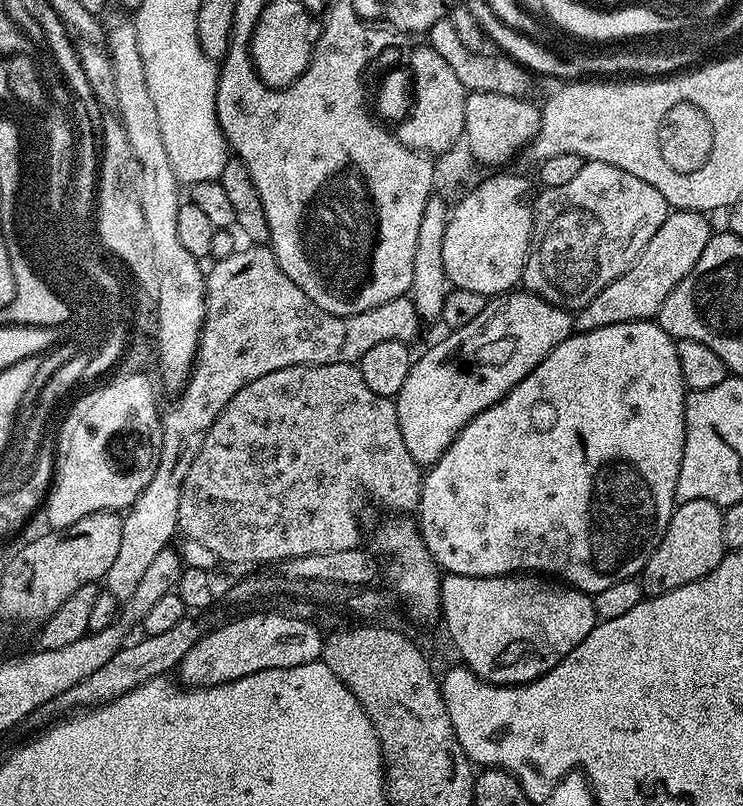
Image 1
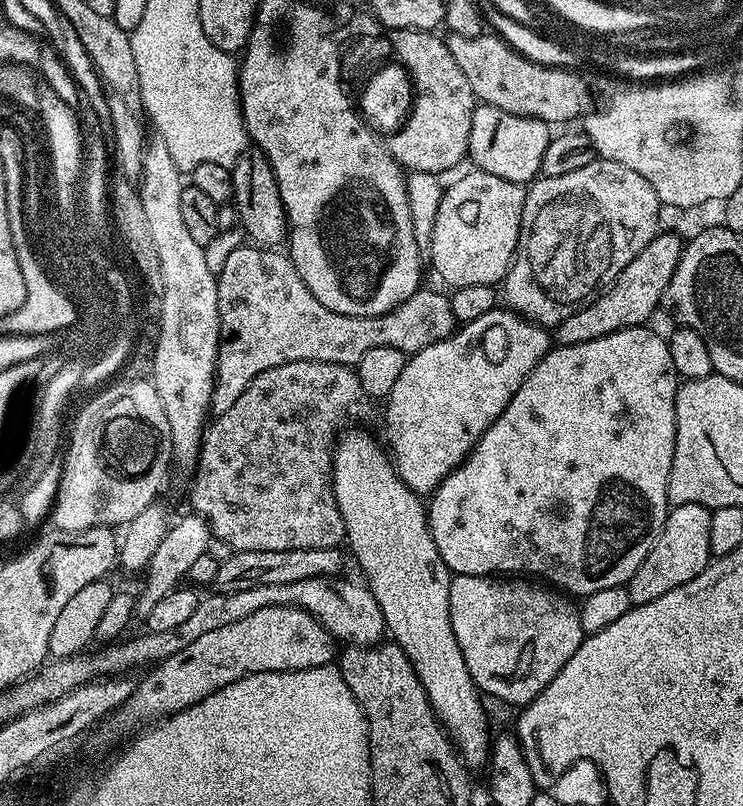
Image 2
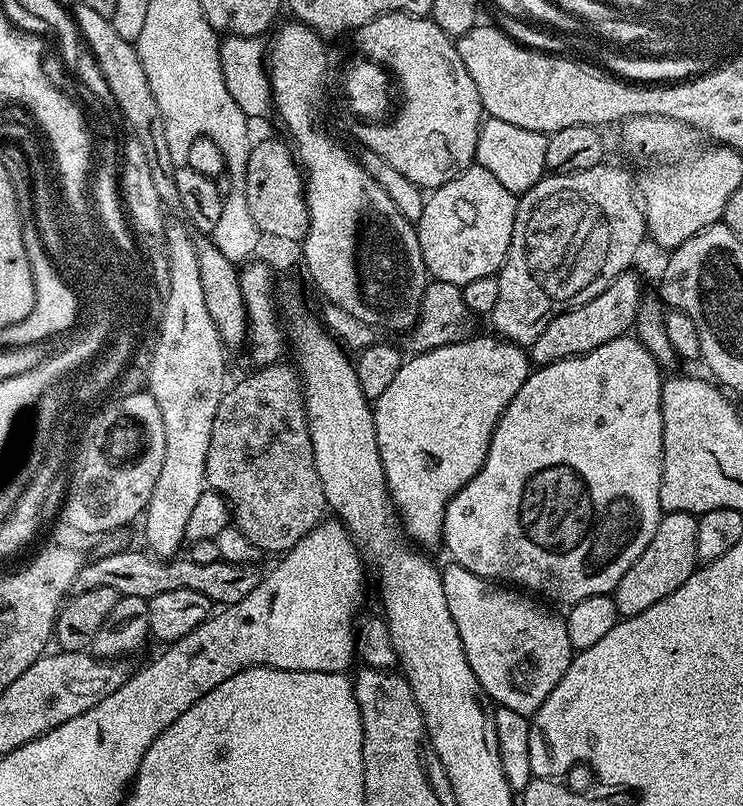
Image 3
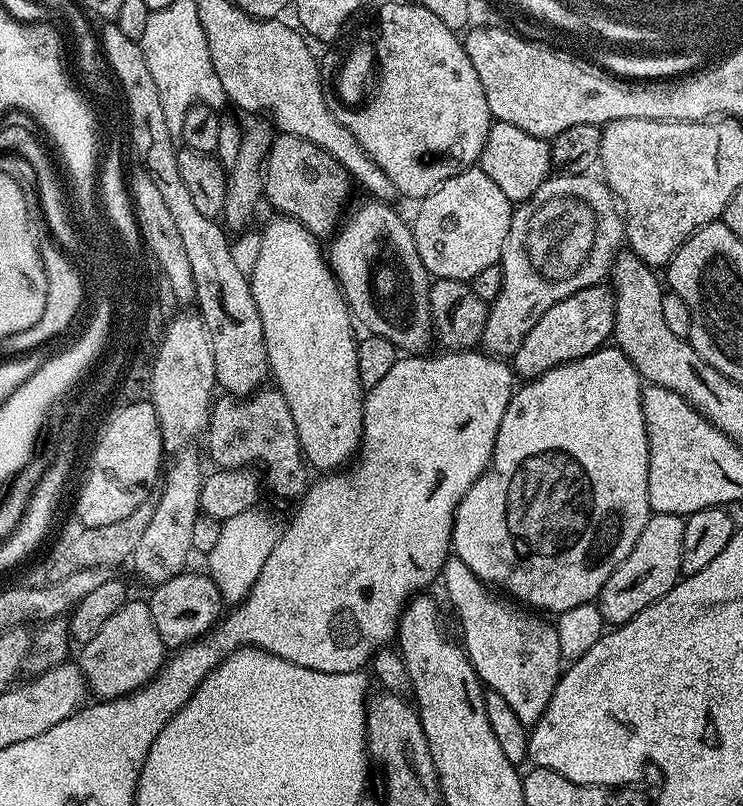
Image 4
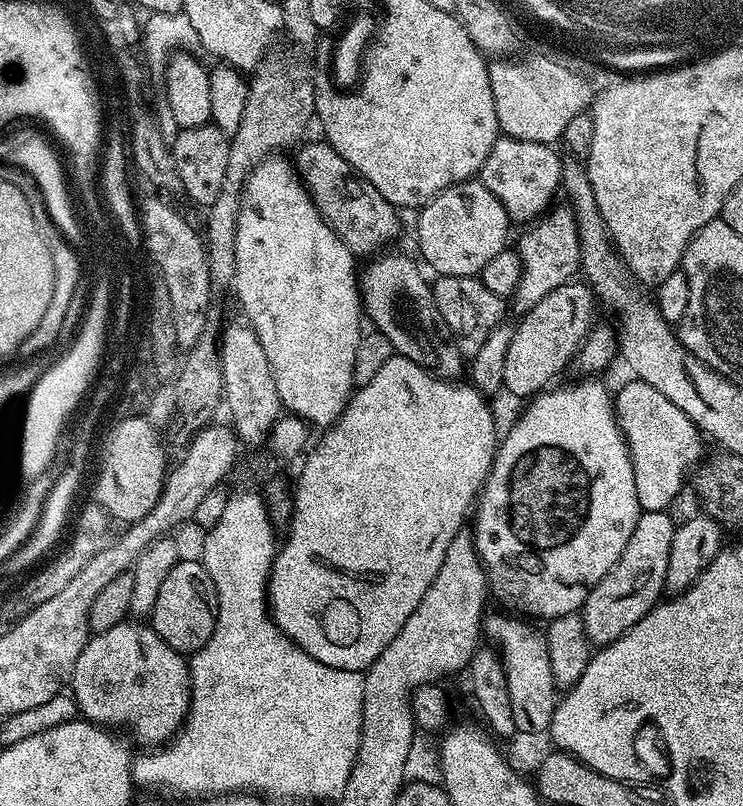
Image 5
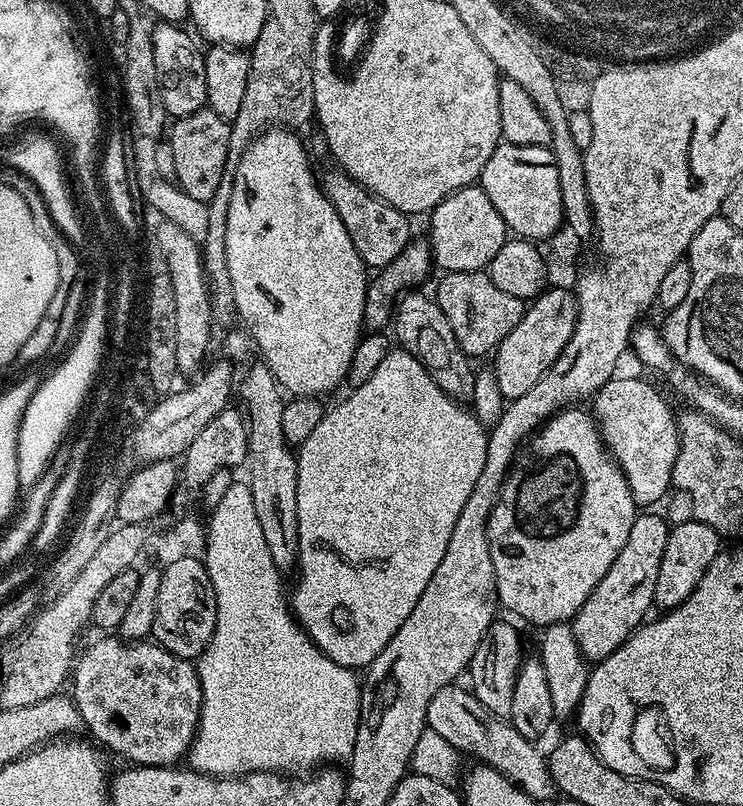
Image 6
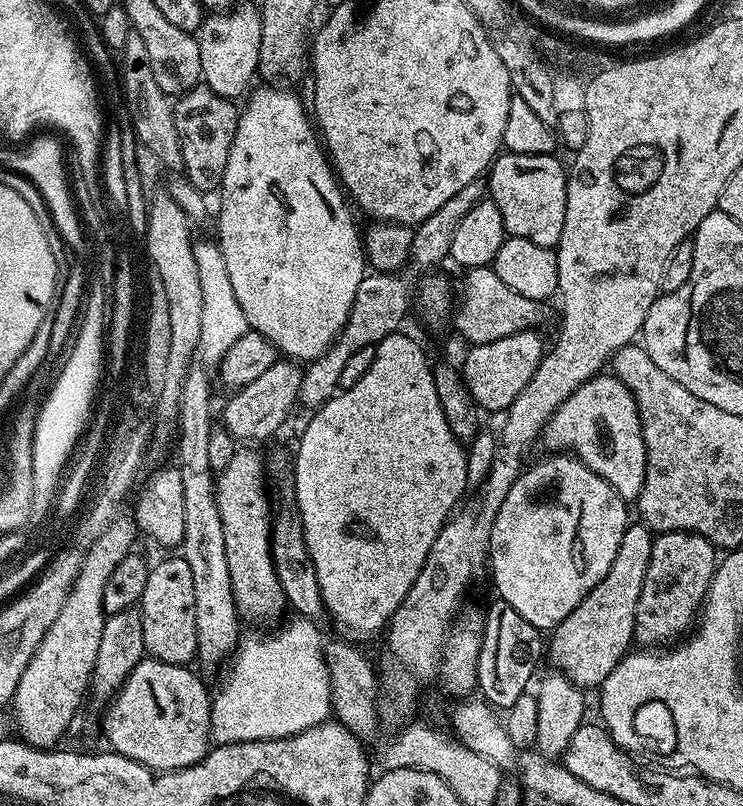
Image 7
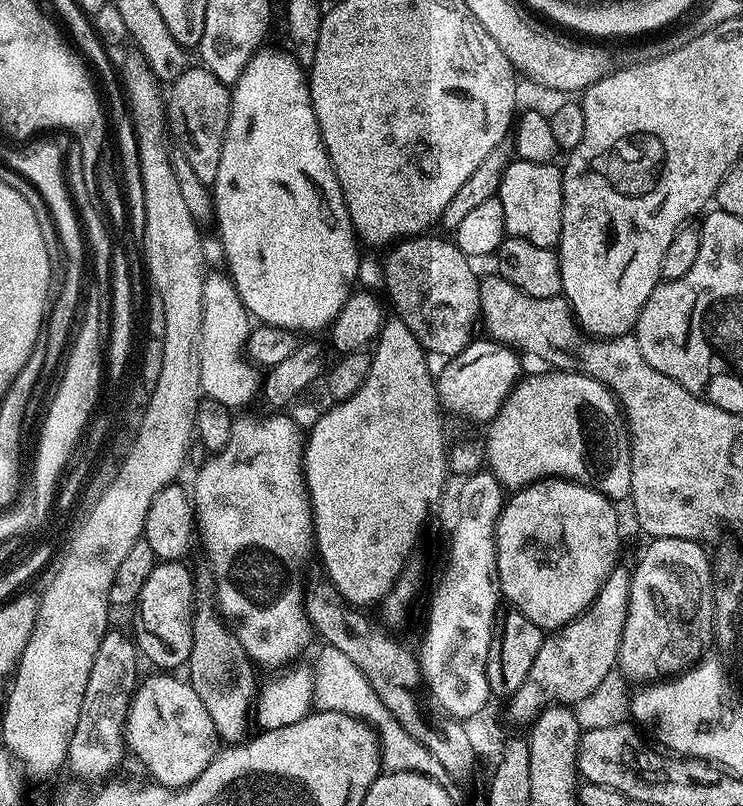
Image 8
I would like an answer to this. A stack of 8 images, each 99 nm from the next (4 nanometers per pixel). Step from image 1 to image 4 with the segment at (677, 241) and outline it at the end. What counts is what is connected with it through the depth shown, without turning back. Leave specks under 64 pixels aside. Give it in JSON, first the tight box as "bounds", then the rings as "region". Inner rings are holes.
{"bounds":[511,283,616,381],"region":[[[607,283],[583,288],[578,294],[570,294],[570,298],[562,298],[562,302],[554,302],[554,306],[534,322],[534,330],[526,334],[522,346],[518,346],[516,355],[511,357],[515,375],[524,376],[525,381],[534,380],[560,364],[581,360],[605,347],[613,339],[615,317],[616,295]]]}

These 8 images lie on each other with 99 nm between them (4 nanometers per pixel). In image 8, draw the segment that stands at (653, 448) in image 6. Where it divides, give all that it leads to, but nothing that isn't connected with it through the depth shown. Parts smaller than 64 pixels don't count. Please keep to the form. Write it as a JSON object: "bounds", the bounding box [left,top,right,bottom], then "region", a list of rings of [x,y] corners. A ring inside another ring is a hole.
{"bounds":[487,370,632,502],"region":[[[579,370],[571,371],[536,372],[517,379],[499,414],[487,425],[487,467],[508,490],[555,478],[586,484],[620,502],[630,493],[632,457],[622,409],[607,386]]]}

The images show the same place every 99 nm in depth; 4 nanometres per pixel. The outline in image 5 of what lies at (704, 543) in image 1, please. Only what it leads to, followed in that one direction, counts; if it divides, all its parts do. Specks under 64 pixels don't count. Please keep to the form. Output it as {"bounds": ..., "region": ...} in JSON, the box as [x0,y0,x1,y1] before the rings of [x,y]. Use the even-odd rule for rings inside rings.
{"bounds":[582,511,678,646],"region":[[[641,511],[634,534],[630,534],[630,542],[626,542],[626,550],[622,550],[618,562],[614,562],[611,570],[590,590],[582,615],[593,645],[603,646],[624,636],[630,626],[661,603],[666,592],[664,583],[666,562],[670,562],[670,544],[674,542],[678,527],[677,521],[672,521],[668,515],[667,511]]]}

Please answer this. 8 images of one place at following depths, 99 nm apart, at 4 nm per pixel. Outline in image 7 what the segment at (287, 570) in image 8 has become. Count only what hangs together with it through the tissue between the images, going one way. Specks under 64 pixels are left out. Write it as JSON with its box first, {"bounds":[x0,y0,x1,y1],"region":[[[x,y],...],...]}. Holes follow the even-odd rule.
{"bounds":[214,450,286,621],"region":[[[237,450],[234,458],[214,480],[216,505],[222,520],[222,534],[226,544],[226,562],[230,570],[230,586],[237,613],[250,620],[279,621],[286,612],[284,591],[278,582],[276,567],[272,565],[272,517],[268,496],[264,493],[266,460],[256,452]]]}

